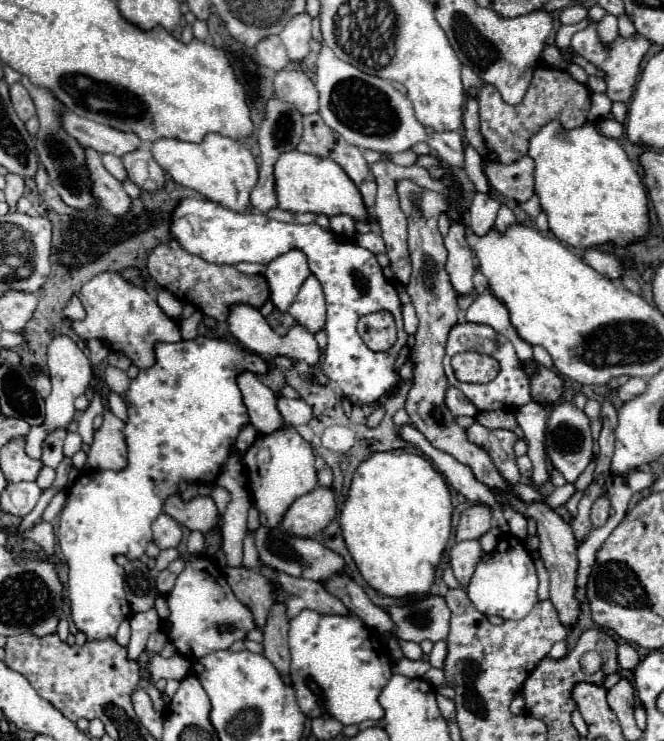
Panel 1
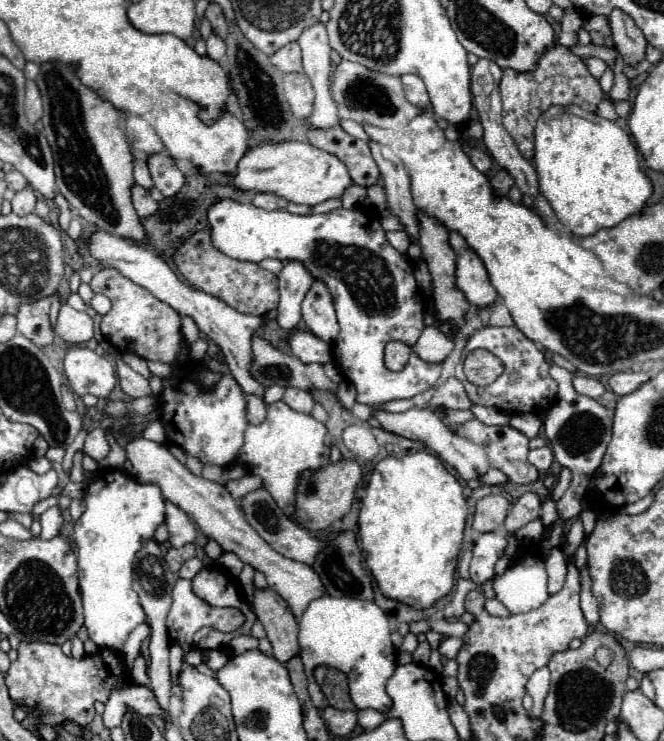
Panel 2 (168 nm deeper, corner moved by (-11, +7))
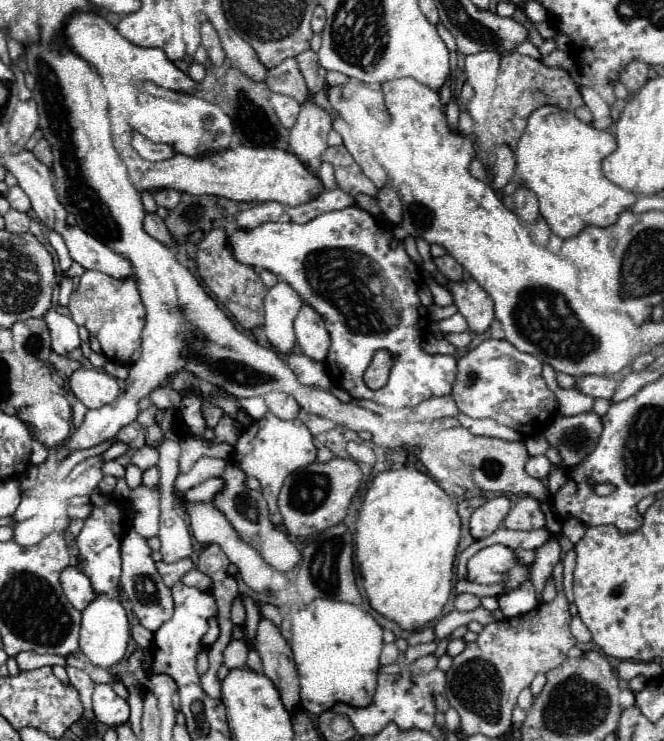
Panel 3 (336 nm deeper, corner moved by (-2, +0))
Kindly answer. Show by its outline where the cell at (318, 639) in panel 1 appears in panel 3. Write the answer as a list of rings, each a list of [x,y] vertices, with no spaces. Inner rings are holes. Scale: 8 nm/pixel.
[[[314,599],[310,605],[298,607],[290,613],[292,619],[292,653],[294,663],[300,675],[300,705],[304,711],[320,715],[330,709],[332,703],[340,701],[352,707],[368,707],[374,699],[376,677],[380,669],[380,651],[382,651],[382,627],[374,617],[362,611],[358,605],[332,601],[332,599]]]

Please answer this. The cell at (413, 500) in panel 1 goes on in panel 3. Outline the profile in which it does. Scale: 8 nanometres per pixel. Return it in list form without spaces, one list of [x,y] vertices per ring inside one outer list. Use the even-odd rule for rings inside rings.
[[[404,465],[400,469],[382,471],[372,479],[360,498],[357,495],[353,498],[344,521],[355,521],[354,572],[356,577],[362,577],[361,585],[370,599],[372,609],[410,631],[422,629],[434,621],[442,613],[442,607],[452,591],[452,567],[460,541],[460,517],[444,489],[430,475],[416,467]]]

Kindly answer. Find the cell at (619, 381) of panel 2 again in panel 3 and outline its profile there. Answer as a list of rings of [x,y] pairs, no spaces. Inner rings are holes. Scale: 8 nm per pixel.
[[[588,375],[584,379],[580,379],[576,383],[576,387],[590,395],[590,397],[604,397],[604,399],[612,399],[612,395],[616,393],[616,387],[618,387],[618,379],[612,379],[612,377],[596,377],[596,375]]]

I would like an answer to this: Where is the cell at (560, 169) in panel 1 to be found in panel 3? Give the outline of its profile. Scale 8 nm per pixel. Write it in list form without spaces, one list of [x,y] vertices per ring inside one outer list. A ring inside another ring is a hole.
[[[552,105],[536,109],[516,147],[516,175],[540,201],[540,215],[552,233],[570,239],[584,227],[610,227],[618,215],[636,203],[636,195],[616,187],[602,173],[602,159],[614,153],[614,135],[598,131],[574,113]]]

